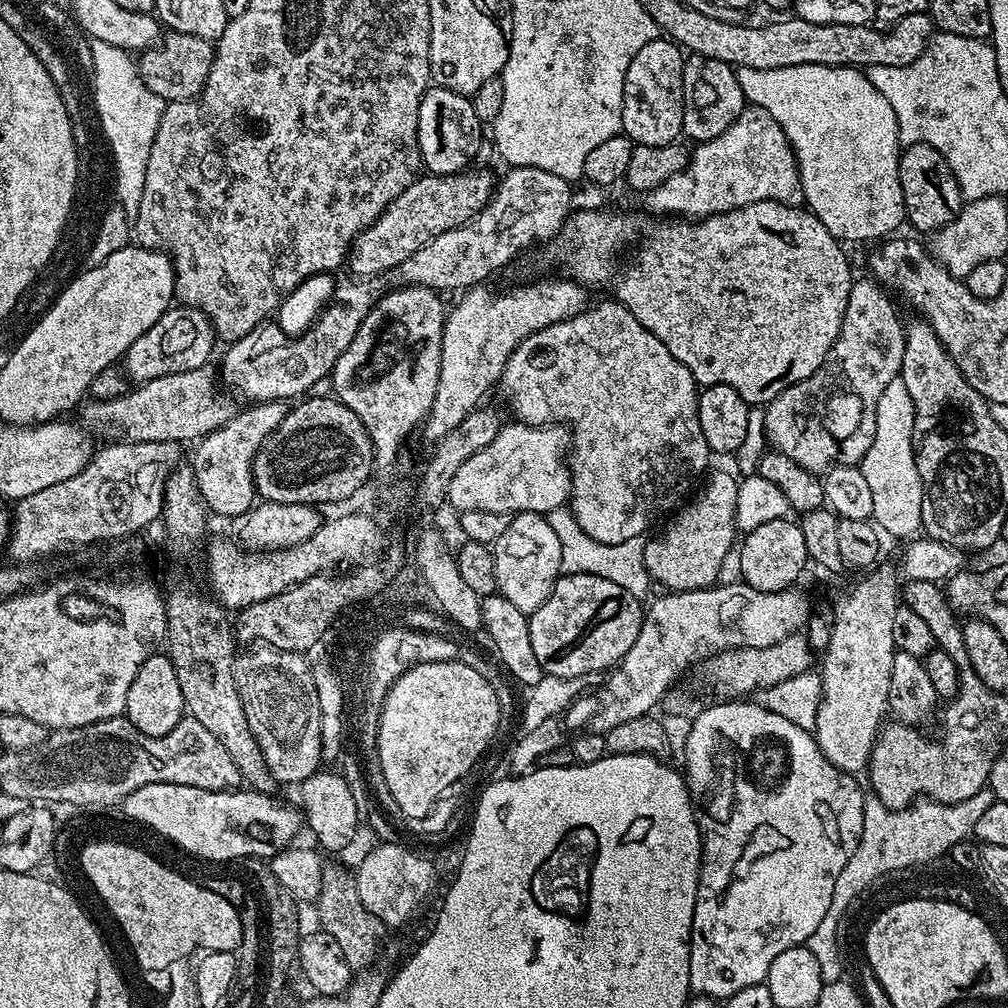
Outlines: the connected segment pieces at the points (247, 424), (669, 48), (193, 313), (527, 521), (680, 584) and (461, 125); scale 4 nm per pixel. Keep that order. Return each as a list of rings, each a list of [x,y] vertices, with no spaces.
[[[283,400],[253,403],[245,412],[237,411],[226,426],[214,430],[195,445],[190,469],[209,513],[243,518],[252,511],[258,500],[252,463],[256,452],[286,418],[288,409],[289,405]]]
[[[661,38],[646,42],[630,62],[624,83],[622,132],[633,145],[666,146],[681,135],[684,126],[685,53],[674,40]]]
[[[173,306],[154,322],[154,326],[150,326],[150,330],[146,330],[146,334],[142,334],[142,338],[138,338],[138,342],[134,342],[134,346],[128,348],[122,358],[122,368],[136,382],[203,368],[211,361],[208,359],[212,356],[212,343],[217,340],[206,313],[187,306]]]
[[[519,512],[512,516],[510,526],[502,543],[493,551],[496,587],[499,595],[522,610],[524,615],[532,615],[542,606],[552,593],[561,576],[562,548],[558,534],[543,513]]]
[[[722,470],[707,475],[704,488],[699,490],[670,518],[668,526],[644,545],[643,561],[646,562],[648,575],[653,581],[662,584],[669,591],[686,591],[711,587],[718,579],[720,568],[731,550],[736,537],[736,506],[739,481],[730,473]]]
[[[432,86],[420,99],[418,146],[423,167],[431,175],[448,176],[465,171],[477,159],[482,141],[480,131],[482,125],[478,114],[474,114],[474,106],[469,97],[454,90]]]

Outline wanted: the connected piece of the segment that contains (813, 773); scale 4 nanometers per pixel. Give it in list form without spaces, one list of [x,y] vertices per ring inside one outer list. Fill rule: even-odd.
[[[732,698],[727,701],[729,704],[712,704],[709,708],[704,708],[692,720],[692,725],[688,728],[688,737],[684,740],[684,768],[682,775],[684,783],[688,786],[688,793],[692,795],[692,802],[696,809],[696,820],[700,823],[700,877],[698,878],[698,890],[696,891],[696,905],[694,906],[694,918],[692,919],[692,941],[690,942],[690,989],[693,993],[701,996],[711,996],[717,1002],[723,1002],[738,994],[738,990],[746,990],[746,986],[763,984],[768,979],[770,962],[782,954],[782,950],[790,950],[799,944],[807,945],[810,934],[818,930],[818,925],[822,923],[822,918],[826,918],[826,910],[830,910],[830,898],[834,898],[834,882],[838,882],[838,874],[842,874],[842,869],[846,867],[846,862],[850,862],[850,854],[858,846],[861,837],[865,835],[864,800],[865,790],[856,785],[855,775],[843,772],[841,768],[835,768],[822,754],[822,750],[816,744],[816,737],[811,731],[802,726],[796,726],[790,722],[790,718],[782,718],[782,714],[774,714],[769,708],[764,708],[758,702],[752,702],[744,698]]]

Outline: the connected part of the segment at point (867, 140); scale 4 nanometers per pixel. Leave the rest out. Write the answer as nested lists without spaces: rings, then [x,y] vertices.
[[[802,64],[800,66],[782,66],[774,70],[754,70],[753,68],[736,68],[736,77],[744,91],[744,99],[749,105],[766,110],[782,126],[782,130],[788,139],[788,145],[792,148],[792,153],[796,156],[796,165],[800,175],[800,185],[804,191],[803,203],[807,211],[817,216],[830,230],[830,234],[841,242],[847,240],[872,240],[880,242],[891,237],[892,232],[901,223],[905,223],[904,199],[902,198],[902,182],[900,181],[900,154],[901,145],[898,143],[898,133],[896,130],[896,115],[894,106],[886,102],[886,98],[874,87],[867,78],[867,75],[856,66],[837,66],[831,68],[825,64]]]

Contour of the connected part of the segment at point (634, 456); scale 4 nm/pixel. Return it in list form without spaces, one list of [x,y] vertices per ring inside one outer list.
[[[609,298],[601,304],[589,307],[576,316],[566,318],[562,322],[554,322],[534,334],[530,334],[525,340],[520,341],[510,354],[510,358],[504,367],[504,373],[500,375],[498,381],[499,391],[504,391],[504,396],[508,399],[508,404],[512,407],[512,412],[517,421],[521,424],[534,424],[537,426],[563,426],[570,433],[570,455],[566,460],[566,467],[572,478],[572,491],[570,493],[570,511],[572,517],[594,538],[603,544],[617,544],[626,542],[635,536],[643,537],[644,531],[659,518],[663,512],[671,513],[679,509],[685,503],[686,497],[693,491],[692,483],[696,479],[703,477],[709,471],[708,456],[710,449],[706,442],[706,434],[702,434],[702,422],[698,422],[698,385],[690,370],[662,346],[662,342],[634,314],[630,314],[628,307],[615,299]]]

